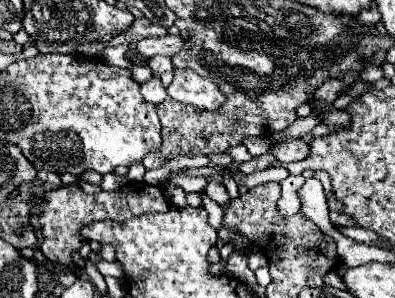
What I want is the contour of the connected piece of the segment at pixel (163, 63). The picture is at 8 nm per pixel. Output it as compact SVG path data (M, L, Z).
M153 56L153 58L149 58L149 66L151 66L155 76L161 76L163 72L171 72L173 70L173 64L171 64L169 56Z

